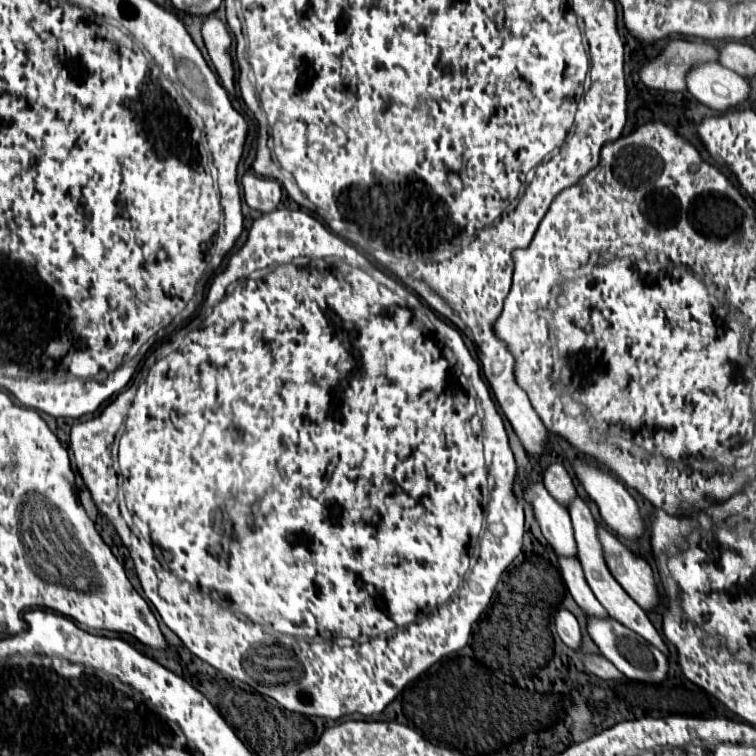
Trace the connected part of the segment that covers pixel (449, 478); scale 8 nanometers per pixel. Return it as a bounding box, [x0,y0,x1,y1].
[70,209,524,721]

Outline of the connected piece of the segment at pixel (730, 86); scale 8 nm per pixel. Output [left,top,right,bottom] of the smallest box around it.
[686,61,750,111]

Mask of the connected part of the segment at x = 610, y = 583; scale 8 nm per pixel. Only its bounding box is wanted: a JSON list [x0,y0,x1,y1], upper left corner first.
[568,497,668,655]

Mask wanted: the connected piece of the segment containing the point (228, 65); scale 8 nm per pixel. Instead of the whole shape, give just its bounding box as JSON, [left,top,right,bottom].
[202,15,234,93]

